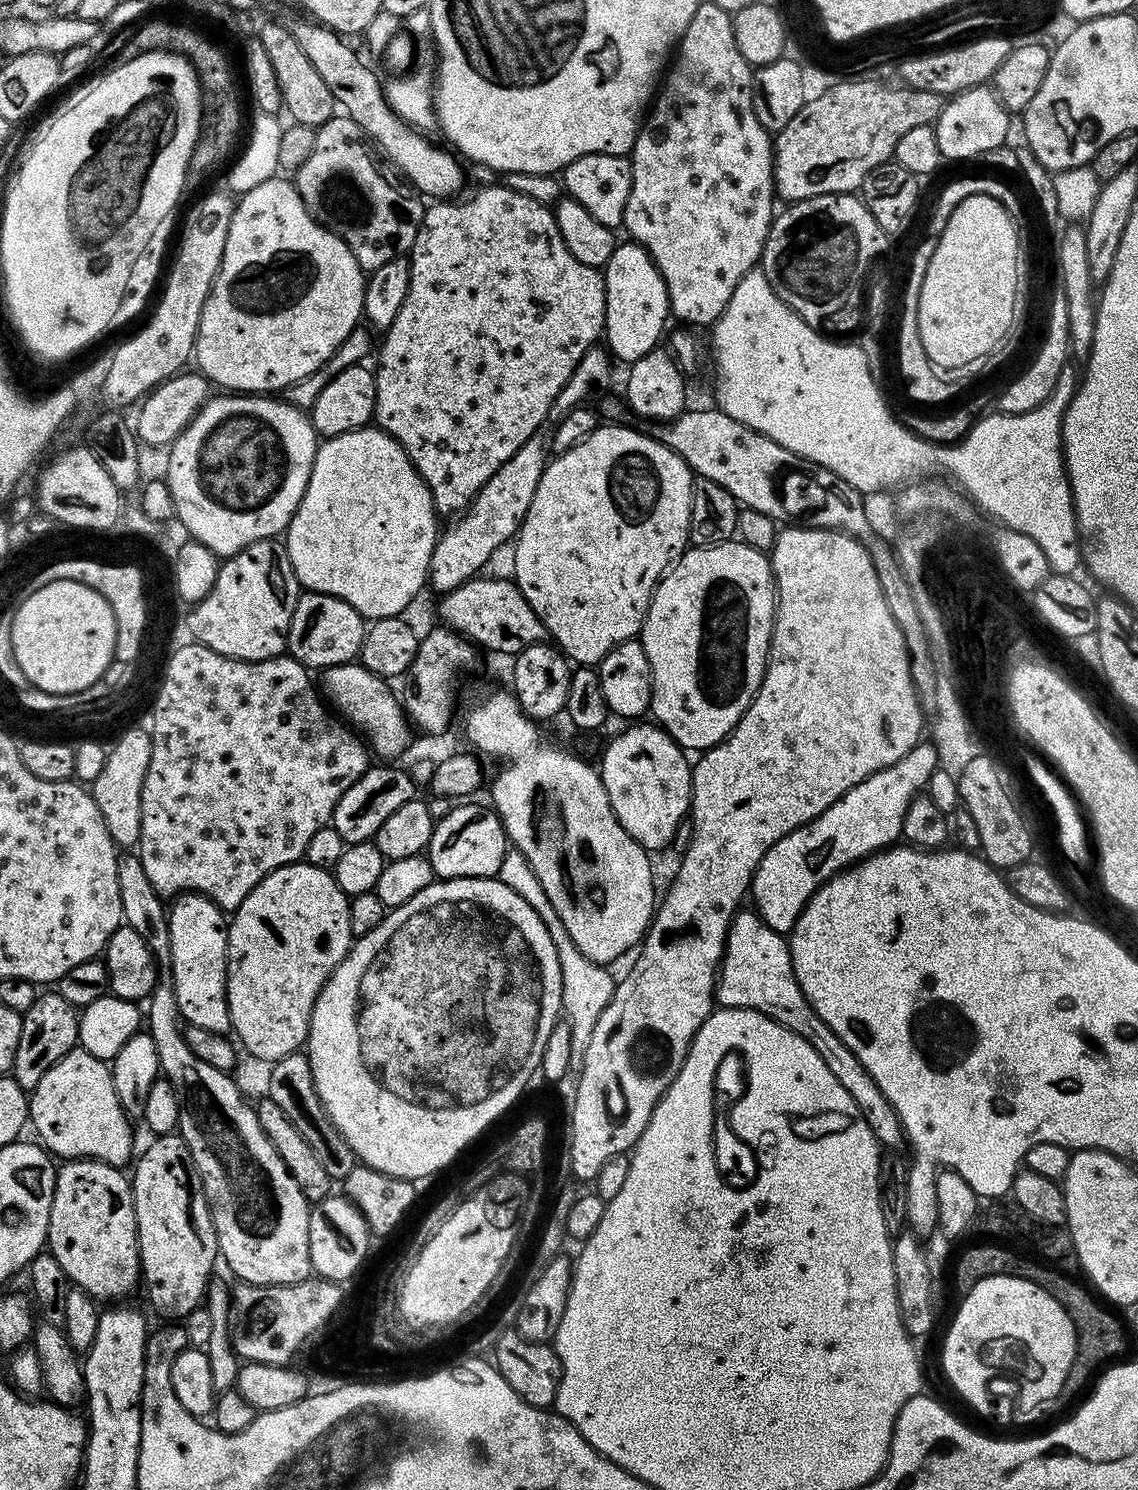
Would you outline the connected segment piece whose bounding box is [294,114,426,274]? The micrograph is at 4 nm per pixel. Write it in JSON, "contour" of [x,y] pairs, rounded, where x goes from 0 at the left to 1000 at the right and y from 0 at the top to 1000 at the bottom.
{"contour":[[[291,78],[282,86],[278,87],[276,101],[272,103],[272,106],[258,116],[260,127],[272,142],[279,146],[284,146],[284,142],[288,144],[287,150],[302,160],[316,179],[323,184],[332,181],[332,179],[337,179],[338,176],[361,170],[374,139],[373,135],[365,128],[359,128],[354,123],[351,124],[340,121],[330,113],[330,110],[323,103],[324,97],[319,86],[308,78]]]}

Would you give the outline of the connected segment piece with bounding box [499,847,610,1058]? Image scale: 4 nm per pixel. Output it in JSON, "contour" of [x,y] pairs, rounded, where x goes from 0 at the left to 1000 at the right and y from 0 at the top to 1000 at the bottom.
{"contour":[[[447,568],[446,572],[441,576],[438,590],[444,591],[447,596],[453,597],[455,603],[459,603],[459,605],[462,605],[462,608],[466,608],[466,611],[469,611],[469,613],[473,613],[476,621],[480,621],[480,624],[483,624],[483,632],[487,632],[487,638],[490,638],[490,648],[494,651],[494,672],[492,673],[492,676],[494,677],[495,684],[501,689],[503,708],[506,710],[512,709],[515,702],[517,701],[517,697],[518,697],[522,691],[522,686],[525,686],[527,679],[534,674],[536,668],[536,660],[534,660],[535,650],[523,647],[521,644],[515,643],[511,640],[511,638],[508,638],[508,635],[504,635],[501,627],[497,627],[497,621],[494,621],[494,616],[490,616],[490,611],[487,611],[487,608],[483,608],[483,603],[480,603],[480,597],[476,597],[476,592],[473,592],[469,584],[466,581],[466,579],[462,579],[462,576],[454,569]]]}

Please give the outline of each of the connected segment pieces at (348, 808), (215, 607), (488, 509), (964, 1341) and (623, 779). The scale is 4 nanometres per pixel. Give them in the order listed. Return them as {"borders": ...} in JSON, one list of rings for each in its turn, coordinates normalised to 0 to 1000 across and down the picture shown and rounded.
{"borders":[[[[324,515],[322,518],[316,520],[315,525],[311,525],[311,528],[308,528],[304,533],[301,533],[292,547],[291,555],[295,556],[297,560],[301,560],[303,567],[327,564],[332,554],[336,554],[336,552],[339,552],[339,549],[343,549],[343,546],[346,546],[350,541],[363,536],[366,532],[366,527],[362,526],[361,520],[356,516],[354,518],[351,515]]],[[[243,361],[228,362],[199,374],[192,379],[188,393],[177,403],[168,406],[164,411],[164,426],[171,432],[192,436],[192,439],[207,443],[236,443],[249,440],[253,434],[255,415],[258,415],[258,407],[264,397],[265,393],[258,385],[252,367]]],[[[477,292],[467,293],[460,299],[453,303],[448,308],[424,326],[424,329],[416,334],[415,338],[400,347],[401,349],[394,355],[388,356],[383,360],[383,366],[378,372],[375,391],[383,399],[389,399],[406,393],[409,390],[416,389],[418,384],[443,364],[449,363],[456,358],[457,350],[462,348],[466,342],[466,337],[469,337],[469,329],[473,329],[473,323],[478,317],[478,312],[483,308],[483,298],[477,295]]],[[[871,856],[850,865],[846,870],[847,873],[830,897],[832,928],[847,935],[851,940],[859,940],[876,925],[896,923],[896,929],[902,929],[902,936],[899,940],[903,944],[928,934],[938,915],[946,911],[946,891],[935,877],[919,866],[896,856]]],[[[559,485],[549,491],[545,491],[534,500],[531,502],[531,505],[527,507],[527,513],[525,512],[525,517],[529,522],[529,528],[533,528],[533,533],[536,536],[536,541],[538,545],[543,549],[543,552],[547,554],[547,557],[550,557],[550,560],[554,560],[554,562],[557,562],[557,565],[561,565],[570,572],[576,573],[579,569],[586,570],[591,566],[592,562],[592,557],[596,557],[596,552],[599,552],[605,547],[608,542],[608,513],[606,510],[604,510],[602,503],[598,502],[583,489],[577,487],[576,485],[570,485],[570,486],[562,486],[566,485]]]]}

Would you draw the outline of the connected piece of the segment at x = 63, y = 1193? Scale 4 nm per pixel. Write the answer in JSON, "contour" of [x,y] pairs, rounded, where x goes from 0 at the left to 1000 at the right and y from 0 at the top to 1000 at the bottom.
{"contour":[[[62,779],[54,781],[49,787],[40,838],[51,844],[51,850],[54,850],[61,860],[84,874],[98,871],[98,859],[122,860],[125,856],[116,796],[113,790],[105,787],[108,786],[103,782],[89,779]]]}

